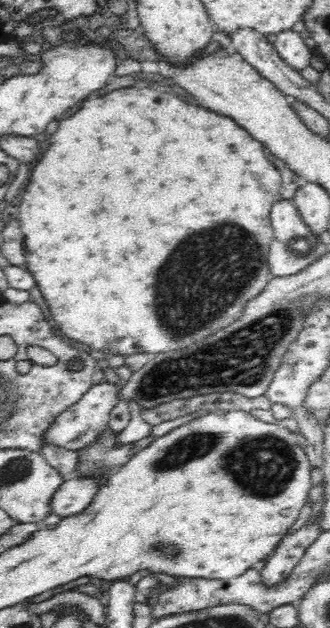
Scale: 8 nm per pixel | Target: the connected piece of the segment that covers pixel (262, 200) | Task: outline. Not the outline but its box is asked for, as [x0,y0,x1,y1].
[17,89,281,355]

